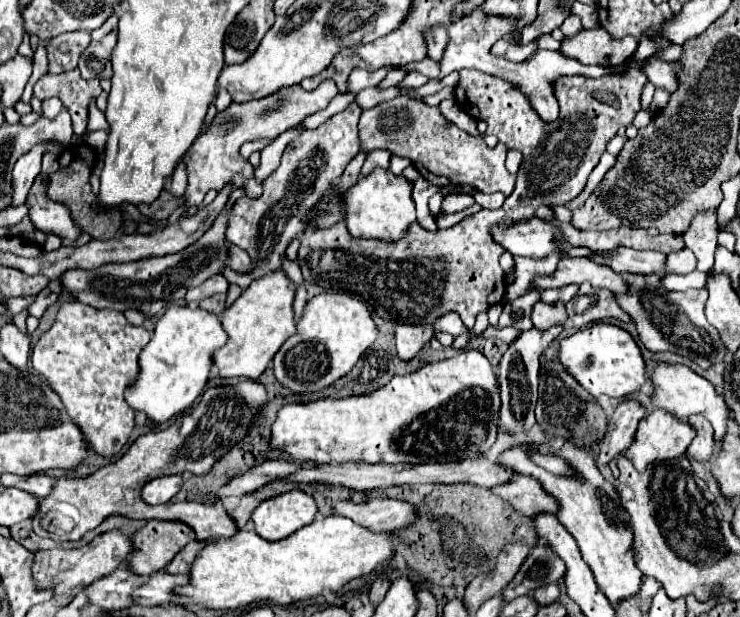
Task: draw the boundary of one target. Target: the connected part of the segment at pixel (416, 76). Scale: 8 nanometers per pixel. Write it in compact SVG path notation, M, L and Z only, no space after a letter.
M413 71L406 75L404 80L398 84L401 88L409 90L412 88L419 88L428 82L429 78L420 74L419 72Z

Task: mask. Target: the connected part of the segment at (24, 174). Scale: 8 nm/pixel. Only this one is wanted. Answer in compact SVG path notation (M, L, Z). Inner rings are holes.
M50 142L44 146L32 148L14 165L11 172L13 190L11 207L20 206L26 202L26 196L34 184L34 178L40 174L40 160L42 160L44 152L60 152L58 142Z

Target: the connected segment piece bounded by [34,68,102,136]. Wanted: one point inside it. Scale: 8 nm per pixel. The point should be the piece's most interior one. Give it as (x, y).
(76, 93)

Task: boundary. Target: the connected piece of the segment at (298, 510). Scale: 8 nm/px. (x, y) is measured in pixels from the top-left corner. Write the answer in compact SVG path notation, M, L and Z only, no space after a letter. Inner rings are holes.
M290 490L264 500L252 514L256 532L270 542L288 538L296 530L308 526L316 518L316 502L310 494Z

